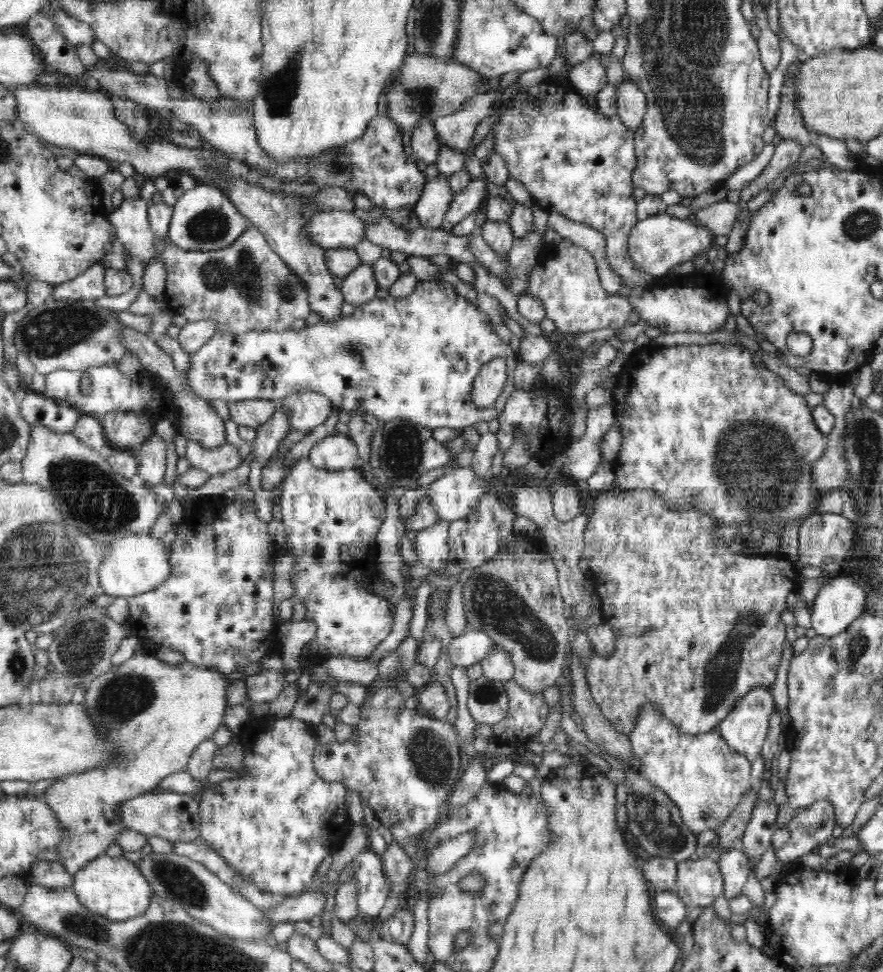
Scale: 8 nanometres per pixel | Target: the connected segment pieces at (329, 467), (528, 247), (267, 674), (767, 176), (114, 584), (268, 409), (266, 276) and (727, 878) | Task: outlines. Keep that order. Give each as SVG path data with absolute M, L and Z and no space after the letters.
M334 432L316 442L308 456L314 466L335 475L359 466L358 449L350 436Z
M536 228L532 229L525 237L515 238L508 254L510 270L506 274L506 280L502 280L504 287L512 291L514 295L525 294L527 274L541 260L539 255L542 242L542 237Z
M263 669L254 676L248 676L244 681L248 691L248 702L250 705L256 702L268 702L278 698L284 688L285 674L281 670Z
M782 139L776 146L773 157L755 180L746 184L741 192L742 201L754 199L760 192L767 190L777 176L782 173L784 168L796 162L802 154L802 145L794 139Z
M126 534L115 539L110 546L110 555L104 556L98 577L104 593L112 597L136 597L155 589L171 574L169 550L162 540L151 535Z
M254 399L228 403L231 420L238 426L250 426L255 429L268 422L277 407L277 401Z
M250 226L241 234L240 237L232 242L232 244L226 246L226 248L206 252L198 250L182 250L171 240L164 243L164 241L160 241L160 239L156 238L154 259L159 260L164 265L166 271L164 302L167 305L167 309L174 315L182 314L182 316L186 318L187 322L213 320L218 324L218 333L246 333L249 331L283 332L291 328L294 320L306 320L306 318L312 314L312 307L310 307L310 301L308 301L308 289L306 289L306 285L302 283L300 277L298 277L292 269L288 268L288 265L286 265L286 262L282 260L282 257L278 256L278 254L271 249L271 246L265 241L263 234L255 227Z
M738 844L720 856L719 867L723 876L723 894L726 900L742 896L742 888L750 875L749 860L741 848L742 845Z

